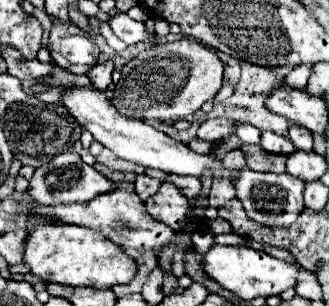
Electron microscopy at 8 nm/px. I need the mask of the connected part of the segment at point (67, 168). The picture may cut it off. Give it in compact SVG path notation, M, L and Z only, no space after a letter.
M74 150L62 152L58 156L54 156L54 160L42 164L40 168L36 168L32 180L28 182L30 190L28 194L40 202L40 204L68 204L68 202L86 202L92 200L94 196L102 194L102 192L110 192L114 190L114 184L104 178L100 172L96 172L92 166L84 164L80 160L80 156Z

